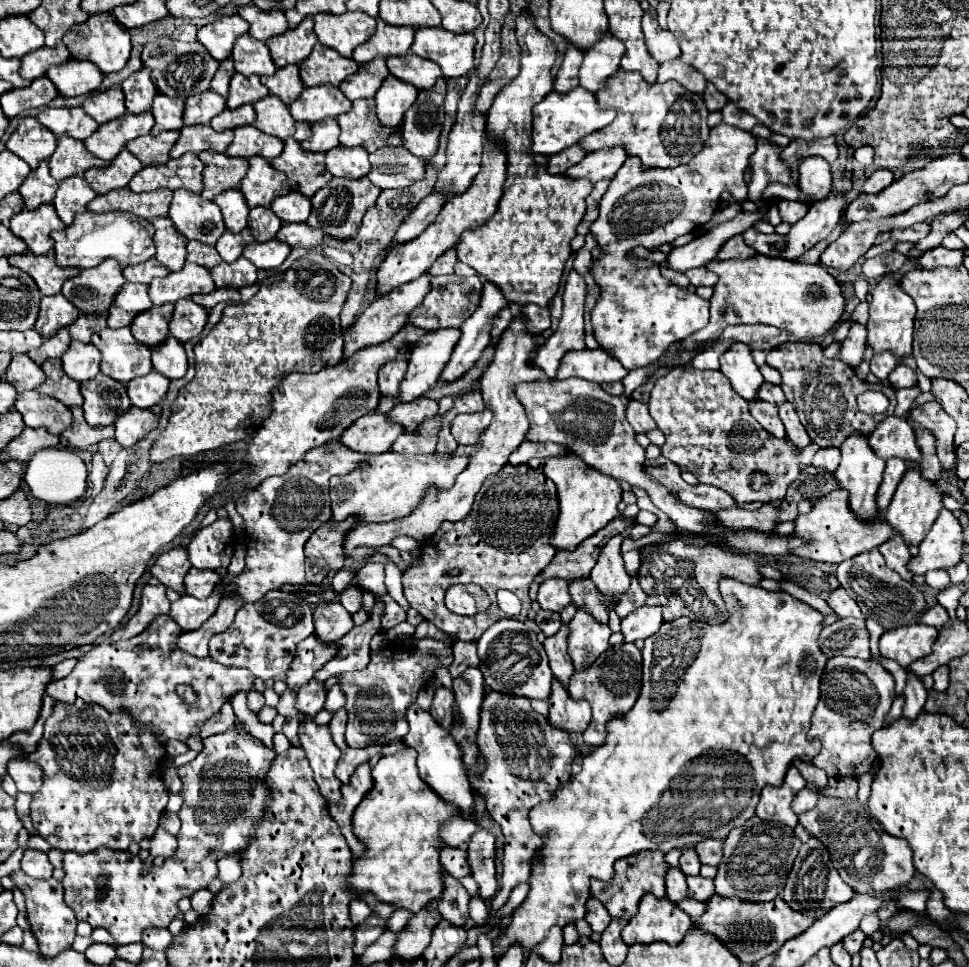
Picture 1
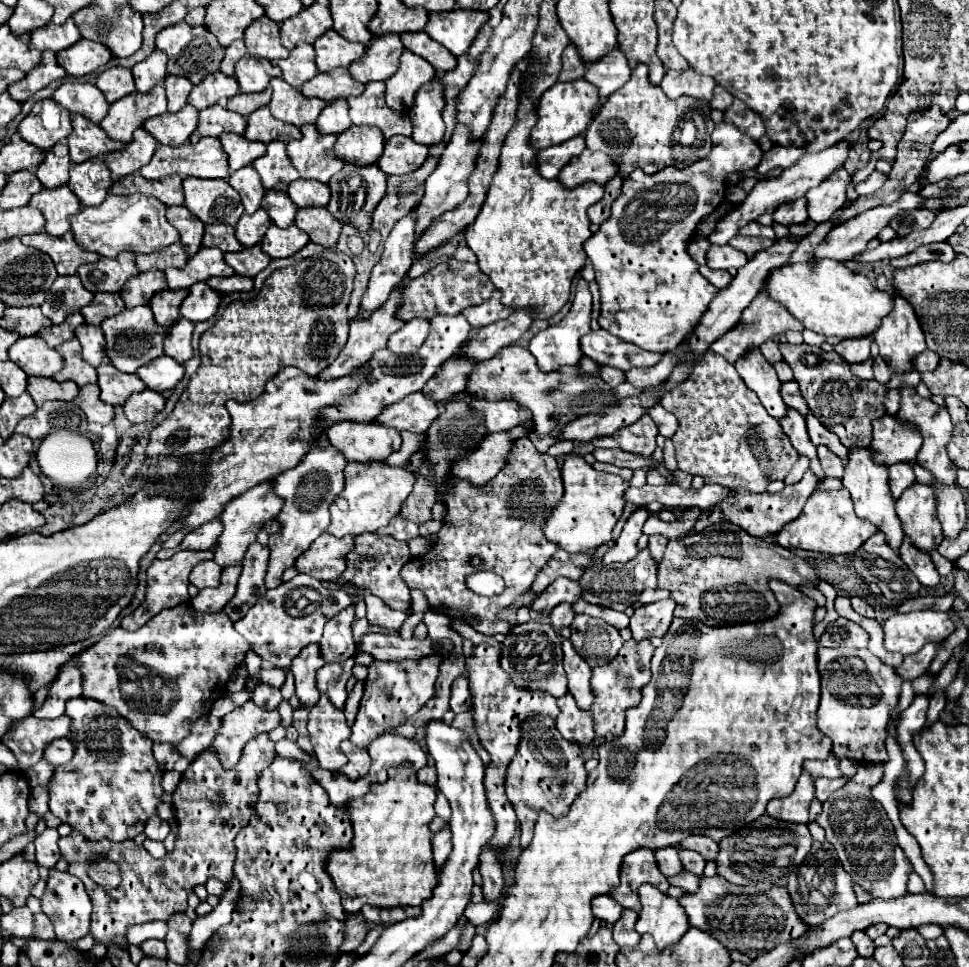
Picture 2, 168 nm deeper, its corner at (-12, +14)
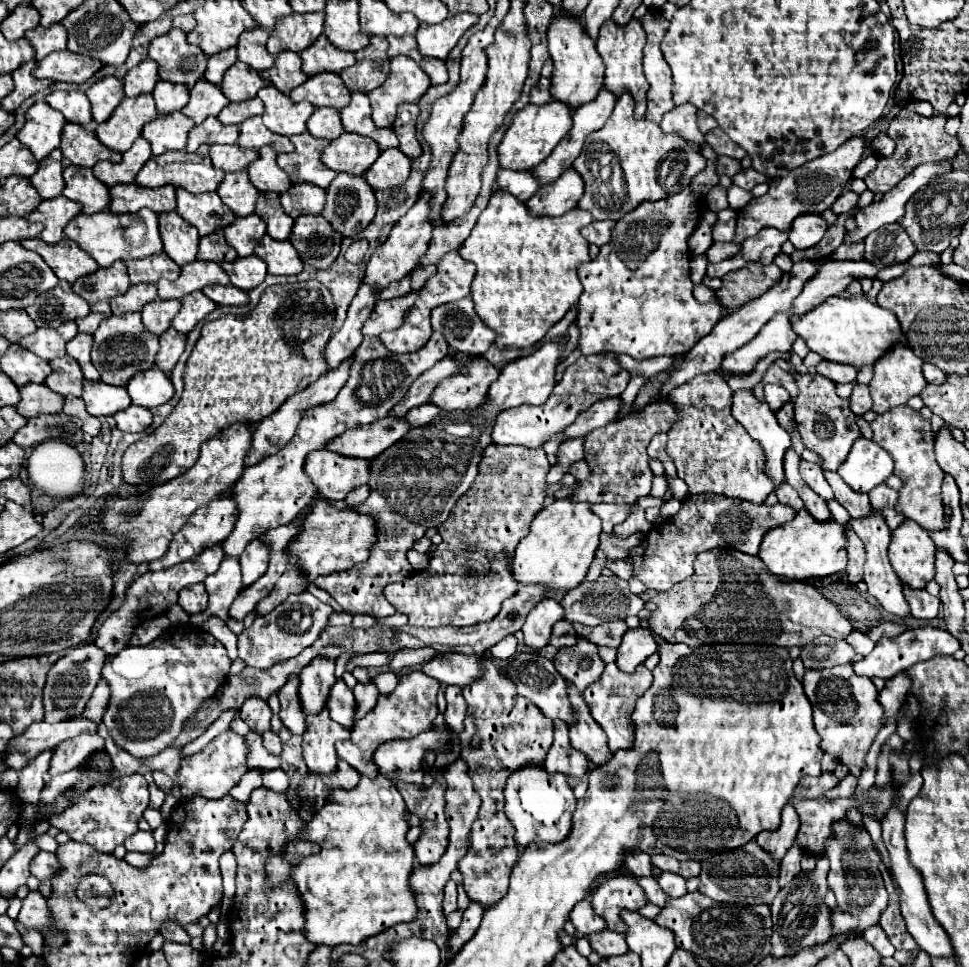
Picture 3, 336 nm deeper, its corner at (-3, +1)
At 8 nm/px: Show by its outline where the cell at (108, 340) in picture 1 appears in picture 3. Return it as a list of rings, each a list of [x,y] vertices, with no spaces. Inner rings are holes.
[[[131,313],[125,317],[115,317],[111,315],[111,319],[105,319],[99,329],[93,333],[93,365],[95,369],[101,373],[101,381],[107,385],[121,385],[125,387],[127,381],[139,373],[139,371],[147,371],[155,365],[155,355],[159,351],[159,339],[157,335],[151,335],[143,323],[141,323],[141,315],[139,313]]]

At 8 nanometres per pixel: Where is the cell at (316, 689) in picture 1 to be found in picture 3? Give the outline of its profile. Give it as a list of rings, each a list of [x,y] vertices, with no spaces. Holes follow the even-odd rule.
[[[337,679],[335,685],[329,691],[327,697],[327,709],[333,721],[341,723],[343,727],[353,727],[353,709],[355,709],[355,697],[353,691],[345,685],[343,679]]]

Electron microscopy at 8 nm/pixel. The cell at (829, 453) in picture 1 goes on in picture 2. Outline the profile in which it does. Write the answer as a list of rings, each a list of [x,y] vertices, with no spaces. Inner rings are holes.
[[[818,446],[818,460],[820,460],[826,476],[834,476],[834,478],[844,476],[844,466],[842,466],[840,458],[836,458],[826,446]]]

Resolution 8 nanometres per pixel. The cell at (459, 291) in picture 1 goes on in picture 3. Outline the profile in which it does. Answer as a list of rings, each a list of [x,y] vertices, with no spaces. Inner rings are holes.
[[[411,291],[403,297],[375,303],[375,315],[363,325],[363,335],[381,335],[383,331],[395,331],[405,323],[407,311],[415,305],[419,291]]]

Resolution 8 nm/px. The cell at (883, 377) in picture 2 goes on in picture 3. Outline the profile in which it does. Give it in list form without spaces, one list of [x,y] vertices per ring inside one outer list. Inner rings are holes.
[[[855,385],[853,393],[851,393],[851,411],[855,411],[855,415],[865,415],[871,409],[871,393],[869,393],[869,385]]]

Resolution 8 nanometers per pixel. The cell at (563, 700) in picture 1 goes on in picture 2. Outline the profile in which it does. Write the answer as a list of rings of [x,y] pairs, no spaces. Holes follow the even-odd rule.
[[[570,692],[558,700],[558,708],[560,708],[560,716],[556,720],[556,728],[560,730],[560,734],[566,740],[576,742],[580,746],[590,744],[594,740],[592,714],[580,710]]]

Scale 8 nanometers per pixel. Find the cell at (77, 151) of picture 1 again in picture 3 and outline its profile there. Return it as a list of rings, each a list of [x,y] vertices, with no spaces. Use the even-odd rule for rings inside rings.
[[[65,123],[63,127],[63,137],[59,149],[63,151],[63,167],[93,167],[95,163],[107,159],[107,161],[121,161],[121,153],[113,153],[111,149],[103,147],[99,139],[95,139],[95,133],[89,127],[79,127],[75,123]]]

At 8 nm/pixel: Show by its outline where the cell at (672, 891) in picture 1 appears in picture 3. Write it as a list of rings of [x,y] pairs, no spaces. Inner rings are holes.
[[[635,853],[635,855],[627,855],[625,859],[625,867],[635,873],[637,877],[651,877],[653,875],[653,865],[651,865],[651,857],[647,853]]]

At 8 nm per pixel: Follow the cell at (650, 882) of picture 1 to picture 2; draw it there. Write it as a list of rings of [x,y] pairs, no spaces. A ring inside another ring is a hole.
[[[634,850],[632,854],[624,856],[622,868],[620,868],[620,886],[610,894],[620,902],[624,908],[630,910],[640,910],[640,900],[638,900],[638,888],[642,884],[652,884],[666,892],[670,888],[668,880],[664,874],[660,874],[652,850]]]

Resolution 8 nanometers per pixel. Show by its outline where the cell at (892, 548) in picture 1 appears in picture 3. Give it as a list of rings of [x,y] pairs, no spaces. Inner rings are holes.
[[[903,587],[903,595],[911,607],[911,615],[917,619],[933,619],[939,613],[939,597],[933,597],[927,593],[927,589],[911,589]]]

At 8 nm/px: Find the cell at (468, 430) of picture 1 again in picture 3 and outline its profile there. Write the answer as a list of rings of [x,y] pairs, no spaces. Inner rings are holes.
[[[601,353],[601,355],[587,355],[587,357],[579,357],[573,365],[569,365],[563,373],[563,379],[555,385],[555,389],[551,391],[549,399],[535,407],[535,405],[519,405],[513,409],[505,409],[497,415],[495,425],[493,425],[493,443],[495,445],[521,445],[525,449],[539,449],[543,447],[543,443],[563,431],[565,427],[569,427],[571,423],[575,423],[577,415],[585,409],[589,409],[595,401],[605,399],[605,397],[613,397],[613,395],[621,395],[629,383],[629,375],[627,371],[623,371],[619,367],[619,363],[615,363],[615,353]]]

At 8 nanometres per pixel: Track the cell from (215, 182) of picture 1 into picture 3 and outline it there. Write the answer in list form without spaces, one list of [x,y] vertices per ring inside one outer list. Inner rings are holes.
[[[211,145],[211,161],[225,173],[243,171],[255,159],[259,159],[257,151],[243,151],[237,145]]]

